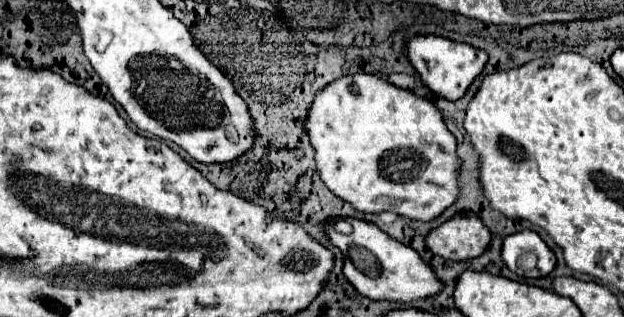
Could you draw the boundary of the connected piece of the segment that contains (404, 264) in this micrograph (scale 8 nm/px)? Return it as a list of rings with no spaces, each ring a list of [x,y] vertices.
[[[352,219],[352,227],[354,227],[354,231],[350,235],[342,235],[330,225],[328,225],[326,233],[328,233],[332,245],[340,247],[342,253],[348,253],[352,247],[362,247],[362,249],[368,249],[370,253],[374,253],[378,257],[380,273],[382,273],[380,277],[364,275],[354,265],[354,261],[350,257],[346,257],[346,261],[344,261],[344,275],[346,275],[346,279],[362,295],[366,295],[368,299],[374,299],[374,301],[414,301],[414,299],[434,297],[434,295],[438,295],[442,291],[442,281],[438,279],[434,269],[430,269],[430,265],[426,265],[426,261],[422,261],[422,257],[418,257],[418,253],[414,249],[410,249],[408,245],[402,245],[400,241],[392,239],[384,231],[380,231],[374,223]]]

